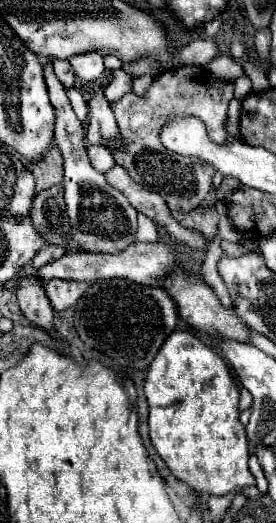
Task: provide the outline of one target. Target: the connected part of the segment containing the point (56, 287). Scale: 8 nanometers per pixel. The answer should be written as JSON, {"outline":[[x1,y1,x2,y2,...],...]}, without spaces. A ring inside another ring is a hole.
{"outline":[[50,281,48,285,44,285,46,297,54,311,72,307,82,297,84,289,88,289,88,283,84,281]]}

